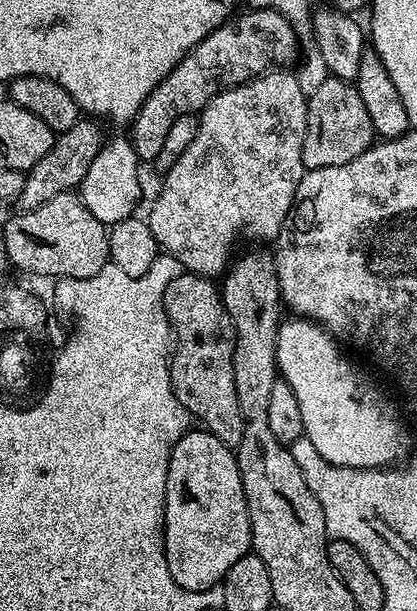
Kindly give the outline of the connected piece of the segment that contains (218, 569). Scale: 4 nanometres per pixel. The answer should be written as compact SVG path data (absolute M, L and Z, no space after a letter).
M202 427L195 428L192 428L175 444L171 452L171 458L169 459L167 490L165 491L165 511L163 512L163 554L167 556L169 575L173 575L173 579L182 589L204 593L206 589L216 588L229 571L229 567L233 567L233 563L237 563L237 559L241 559L251 549L251 520L249 519L249 511L247 510L247 496L241 483L239 462L236 454L233 452L232 446L221 443L221 439L217 439L217 435L208 433Z

